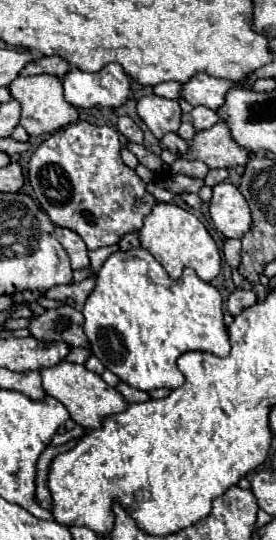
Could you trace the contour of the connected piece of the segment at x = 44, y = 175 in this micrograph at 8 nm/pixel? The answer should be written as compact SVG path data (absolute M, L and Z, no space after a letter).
M77 121L43 141L29 161L29 181L41 209L47 211L55 225L75 231L85 241L87 249L115 245L125 233L141 229L143 219L151 213L151 207L155 205L153 195L145 191L145 183L137 177L137 173L121 161L119 151L121 143L115 129Z

